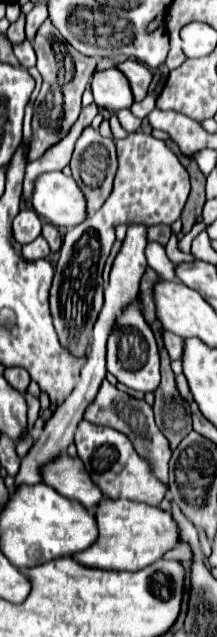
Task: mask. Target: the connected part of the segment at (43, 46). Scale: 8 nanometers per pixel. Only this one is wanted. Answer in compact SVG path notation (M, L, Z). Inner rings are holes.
M46 20L38 32L36 32L36 56L38 56L38 64L36 68L42 74L42 90L38 94L38 100L34 102L34 116L32 116L32 144L30 144L30 152L28 152L28 160L36 160L40 158L48 148L52 148L56 142L60 142L64 138L64 134L70 130L70 126L76 122L82 106L80 100L90 76L96 68L96 58L84 56L80 52L76 52L66 40L58 38L58 30L52 28L50 20Z

